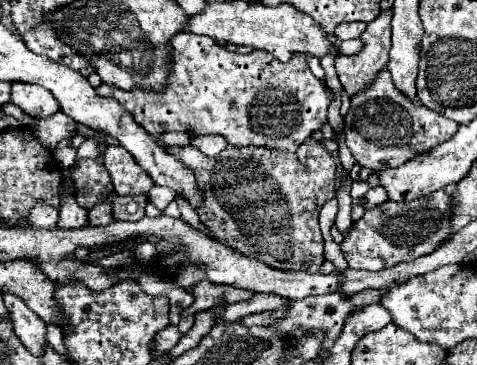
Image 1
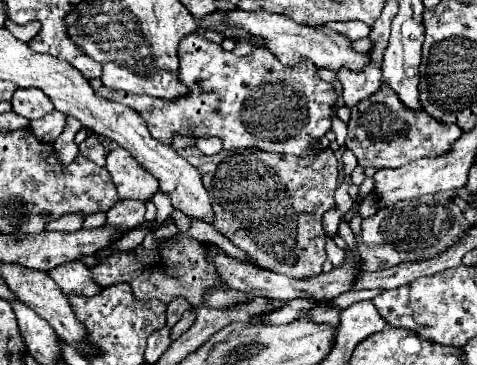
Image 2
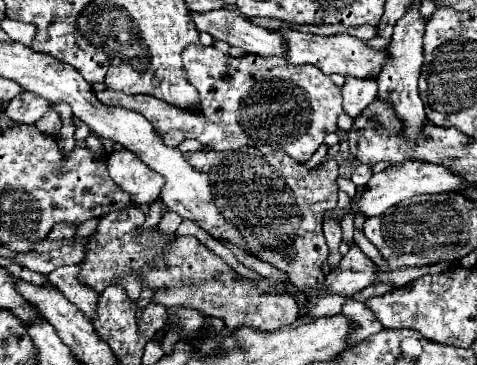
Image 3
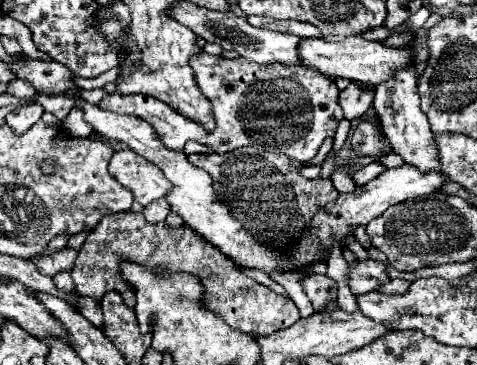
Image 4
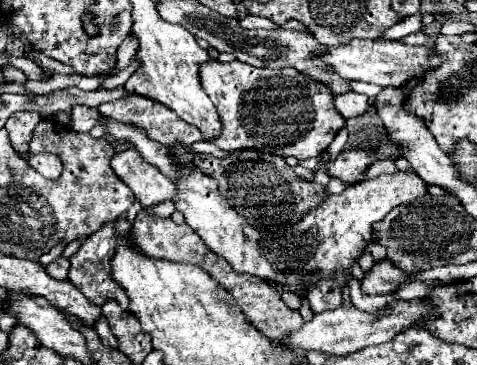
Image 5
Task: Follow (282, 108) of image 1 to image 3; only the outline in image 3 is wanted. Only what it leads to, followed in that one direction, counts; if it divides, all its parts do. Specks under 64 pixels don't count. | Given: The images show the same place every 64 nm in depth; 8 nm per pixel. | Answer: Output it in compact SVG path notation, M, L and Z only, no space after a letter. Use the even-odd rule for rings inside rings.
M200 42L186 46L182 52L182 60L188 82L200 94L200 102L192 108L174 108L172 104L156 100L152 96L128 96L116 90L96 92L96 98L104 104L140 112L156 128L158 136L164 140L166 146L178 146L186 138L196 138L198 142L210 146L216 152L254 146L264 154L286 152L296 162L306 162L324 142L324 136L336 132L336 118L342 114L340 86L332 84L332 80L312 64L292 66L278 56L254 56L254 54L232 58L216 50L214 46L202 46Z

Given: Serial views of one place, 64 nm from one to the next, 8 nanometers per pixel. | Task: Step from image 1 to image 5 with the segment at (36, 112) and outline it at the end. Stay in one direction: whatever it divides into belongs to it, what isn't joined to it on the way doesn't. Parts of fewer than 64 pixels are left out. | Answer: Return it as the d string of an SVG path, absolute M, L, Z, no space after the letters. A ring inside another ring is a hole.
M16 112L8 118L6 122L6 130L8 136L14 144L14 148L26 156L28 152L28 136L32 134L32 130L36 128L36 124L42 120L42 116L38 112Z

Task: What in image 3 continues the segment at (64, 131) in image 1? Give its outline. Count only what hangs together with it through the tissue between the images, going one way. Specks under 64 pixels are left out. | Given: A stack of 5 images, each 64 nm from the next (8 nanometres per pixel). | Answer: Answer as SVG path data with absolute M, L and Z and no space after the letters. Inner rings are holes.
M48 110L34 126L36 126L42 134L46 134L46 136L58 136L58 134L60 134L60 128L62 128L62 120L60 120L60 114L58 114L58 112Z

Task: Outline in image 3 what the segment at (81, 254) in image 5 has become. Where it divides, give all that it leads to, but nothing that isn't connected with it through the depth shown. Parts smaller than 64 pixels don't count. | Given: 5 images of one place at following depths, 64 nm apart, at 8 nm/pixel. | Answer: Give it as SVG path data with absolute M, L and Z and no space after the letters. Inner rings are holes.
M134 204L102 216L98 230L88 244L86 258L80 264L80 282L92 286L96 292L102 292L112 284L120 284L134 302L140 300L140 290L144 286L154 286L154 302L160 302L166 308L180 304L218 316L226 322L228 330L242 324L260 330L276 330L298 318L298 306L292 296L268 296L256 292L256 286L250 282L234 282L236 272L214 252L202 246L198 238L158 233L150 240L150 231L159 231L157 227L139 235L138 226L144 218L144 212Z

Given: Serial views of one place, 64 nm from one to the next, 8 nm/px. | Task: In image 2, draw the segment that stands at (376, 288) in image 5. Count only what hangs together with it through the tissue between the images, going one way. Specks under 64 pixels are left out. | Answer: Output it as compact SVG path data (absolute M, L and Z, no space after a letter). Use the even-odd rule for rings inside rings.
M204 244L204 252L208 256L208 262L216 266L216 272L220 276L220 280L224 280L226 286L234 288L234 290L242 290L246 292L250 298L254 296L266 296L272 300L290 300L290 298L310 298L310 300L334 300L336 296L340 296L342 292L350 290L354 276L360 272L358 264L352 264L352 258L346 258L342 266L332 268L328 274L318 274L312 278L288 278L284 274L254 266L250 262L238 260L230 254L226 254L222 248L218 248L216 244Z

